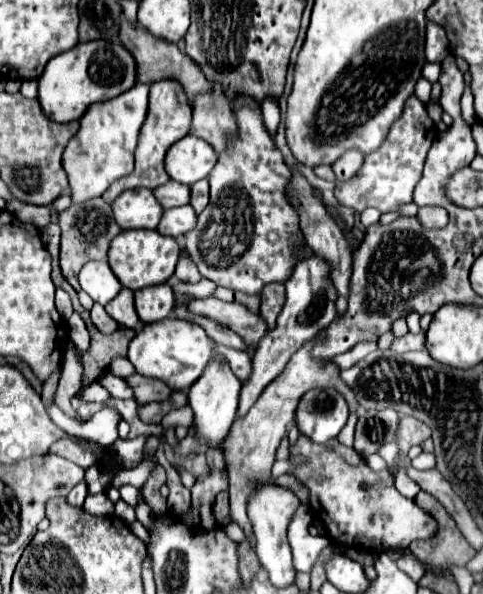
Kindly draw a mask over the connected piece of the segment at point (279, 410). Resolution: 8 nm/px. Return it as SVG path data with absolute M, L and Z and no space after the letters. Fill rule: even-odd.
M307 343L307 347L301 347L291 357L283 375L279 375L279 379L275 379L275 383L271 383L271 387L263 391L263 395L259 397L259 403L255 403L255 407L251 407L251 411L245 417L237 417L227 439L221 443L225 465L227 465L227 475L229 475L227 491L229 491L231 521L237 523L245 531L245 539L251 543L251 547L253 547L253 525L247 515L247 503L249 503L249 497L257 491L257 487L271 481L271 467L275 461L275 451L281 443L281 437L287 431L287 423L293 421L295 403L299 403L301 395L315 387L335 387L337 391L345 395L351 411L359 409L359 403L355 403L353 391L339 379L339 369L329 361L315 363L315 359L307 355L307 351L311 351L311 343Z

